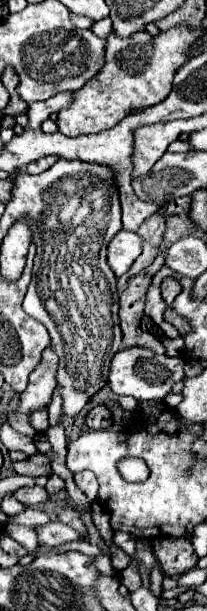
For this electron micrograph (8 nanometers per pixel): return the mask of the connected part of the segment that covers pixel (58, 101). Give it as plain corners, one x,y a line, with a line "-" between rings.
60,93
54,95
48,101
40,101
40,103
30,103
28,105
28,129
40,129
40,123
44,119
50,117
50,113
58,113
60,109
68,107
72,103
72,93

